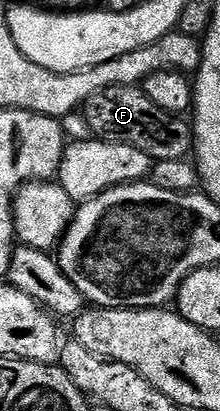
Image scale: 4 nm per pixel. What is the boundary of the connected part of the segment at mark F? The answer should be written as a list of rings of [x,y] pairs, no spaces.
[[[114,84],[90,96],[81,109],[87,119],[92,137],[117,142],[125,146],[137,146],[151,161],[165,159],[186,160],[193,152],[193,128],[186,119],[153,106],[143,93],[142,87],[129,84]]]

